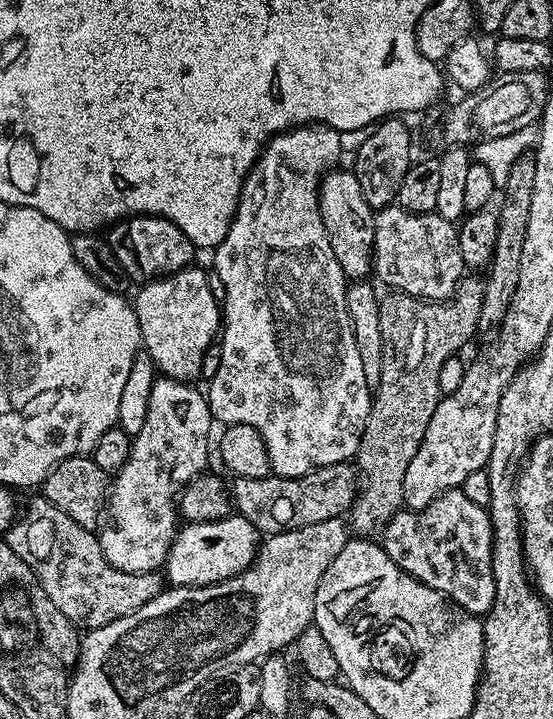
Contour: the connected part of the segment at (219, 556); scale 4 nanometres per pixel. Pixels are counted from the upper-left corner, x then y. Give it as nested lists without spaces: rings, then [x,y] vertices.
[[[239,514],[197,524],[185,523],[177,531],[176,539],[168,551],[167,583],[185,588],[201,588],[207,584],[217,584],[219,580],[228,580],[249,568],[256,559],[261,543],[261,533],[245,516]]]

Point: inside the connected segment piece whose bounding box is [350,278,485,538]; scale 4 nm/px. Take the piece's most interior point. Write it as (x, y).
(417, 338)

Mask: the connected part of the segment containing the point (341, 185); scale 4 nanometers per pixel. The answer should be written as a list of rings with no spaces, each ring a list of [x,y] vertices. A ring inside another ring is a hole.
[[[334,168],[326,172],[324,179],[320,182],[320,213],[322,226],[326,226],[326,234],[334,250],[334,258],[338,258],[345,277],[355,282],[365,279],[374,268],[372,247],[376,212],[366,202],[362,194],[362,186],[358,186],[355,171],[338,169]]]

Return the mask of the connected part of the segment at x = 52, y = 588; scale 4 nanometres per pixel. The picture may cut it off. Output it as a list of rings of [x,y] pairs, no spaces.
[[[37,498],[25,512],[23,509],[22,515],[6,533],[10,550],[14,550],[14,554],[18,554],[18,558],[26,562],[38,584],[40,580],[40,588],[44,591],[41,593],[50,602],[54,602],[56,609],[68,621],[84,630],[106,626],[118,618],[126,618],[126,614],[134,614],[134,610],[146,606],[146,602],[153,600],[162,591],[162,576],[159,571],[127,572],[110,566],[110,562],[106,562],[99,539],[92,535],[89,529],[78,526],[74,518],[70,518],[65,512],[58,510],[58,506],[43,498]]]

